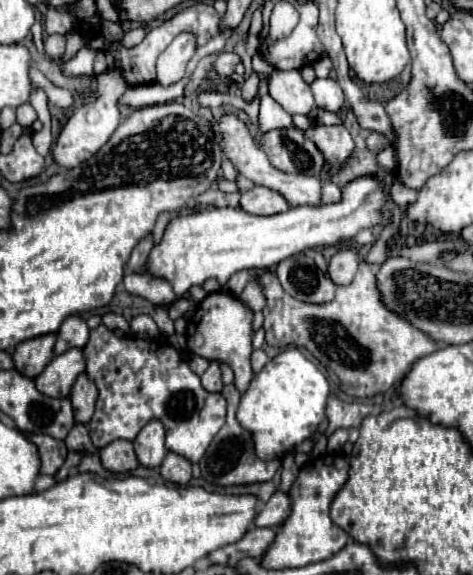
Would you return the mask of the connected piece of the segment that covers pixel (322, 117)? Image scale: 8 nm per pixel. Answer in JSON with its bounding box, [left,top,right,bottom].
[310,109,342,125]

